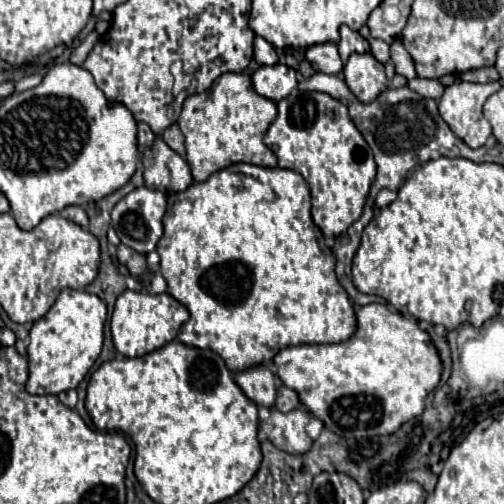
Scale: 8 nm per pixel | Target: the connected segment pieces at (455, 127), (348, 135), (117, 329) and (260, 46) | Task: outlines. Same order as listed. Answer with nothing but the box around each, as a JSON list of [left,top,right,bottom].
[[438,81,502,149],[264,91,376,237],[110,291,190,357],[254,37,280,65]]

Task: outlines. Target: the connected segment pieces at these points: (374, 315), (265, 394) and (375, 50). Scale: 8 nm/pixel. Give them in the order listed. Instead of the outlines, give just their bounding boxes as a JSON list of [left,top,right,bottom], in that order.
[[274,303,444,439],[234,365,278,409],[370,39,390,63]]

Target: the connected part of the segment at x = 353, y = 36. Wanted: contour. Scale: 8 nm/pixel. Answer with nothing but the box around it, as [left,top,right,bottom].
[338,25,368,61]

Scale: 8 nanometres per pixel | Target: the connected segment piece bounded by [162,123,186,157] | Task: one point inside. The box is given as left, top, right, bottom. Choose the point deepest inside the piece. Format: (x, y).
(173, 137)

